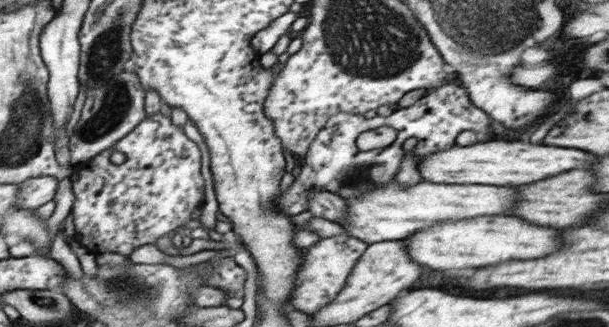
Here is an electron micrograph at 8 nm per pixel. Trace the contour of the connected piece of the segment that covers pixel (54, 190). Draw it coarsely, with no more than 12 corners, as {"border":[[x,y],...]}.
{"border":[[57,177],[21,184],[20,209],[39,209],[59,195]]}

